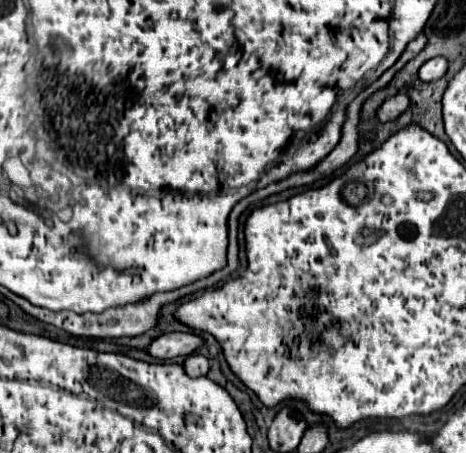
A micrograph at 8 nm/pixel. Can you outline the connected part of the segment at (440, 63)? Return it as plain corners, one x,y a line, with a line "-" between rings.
435,57
435,59
429,59
421,69
419,69
419,79
421,81
437,81
441,79
445,73
447,73
447,61
445,57

